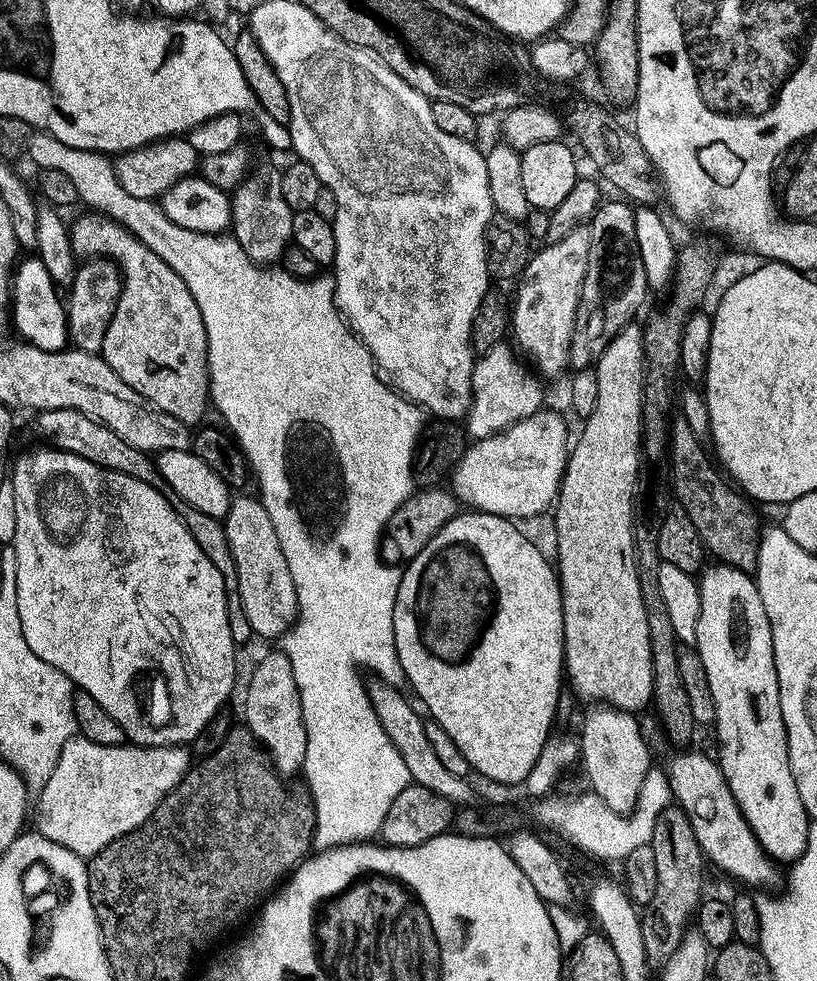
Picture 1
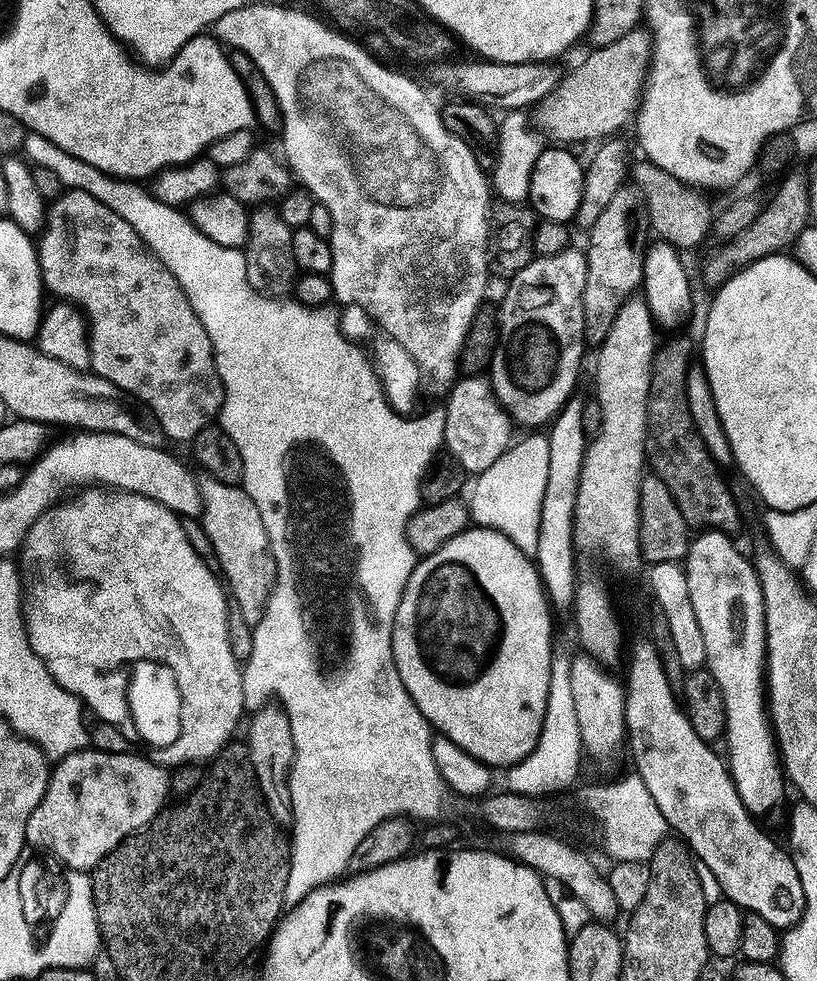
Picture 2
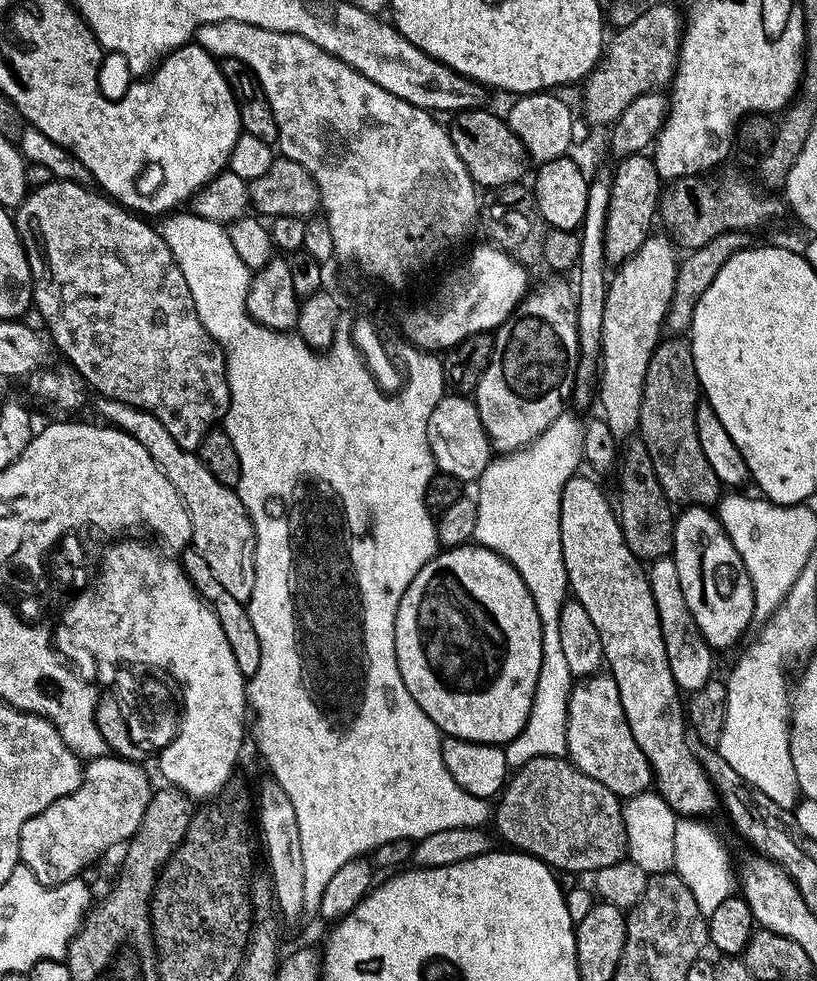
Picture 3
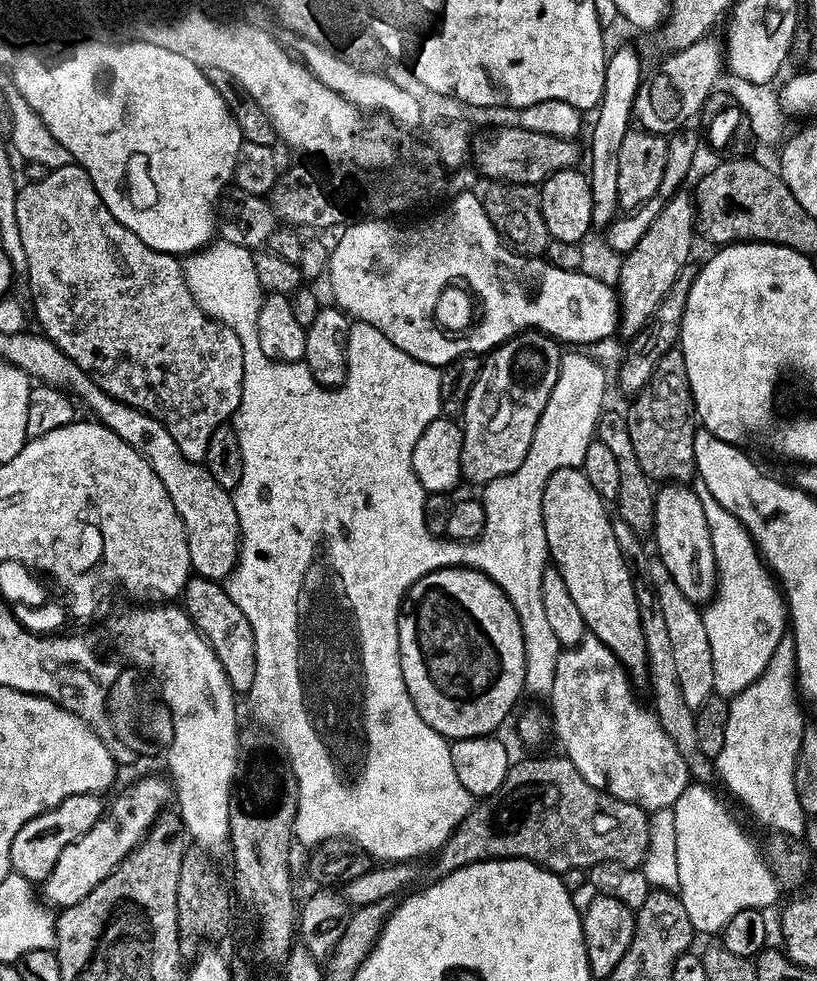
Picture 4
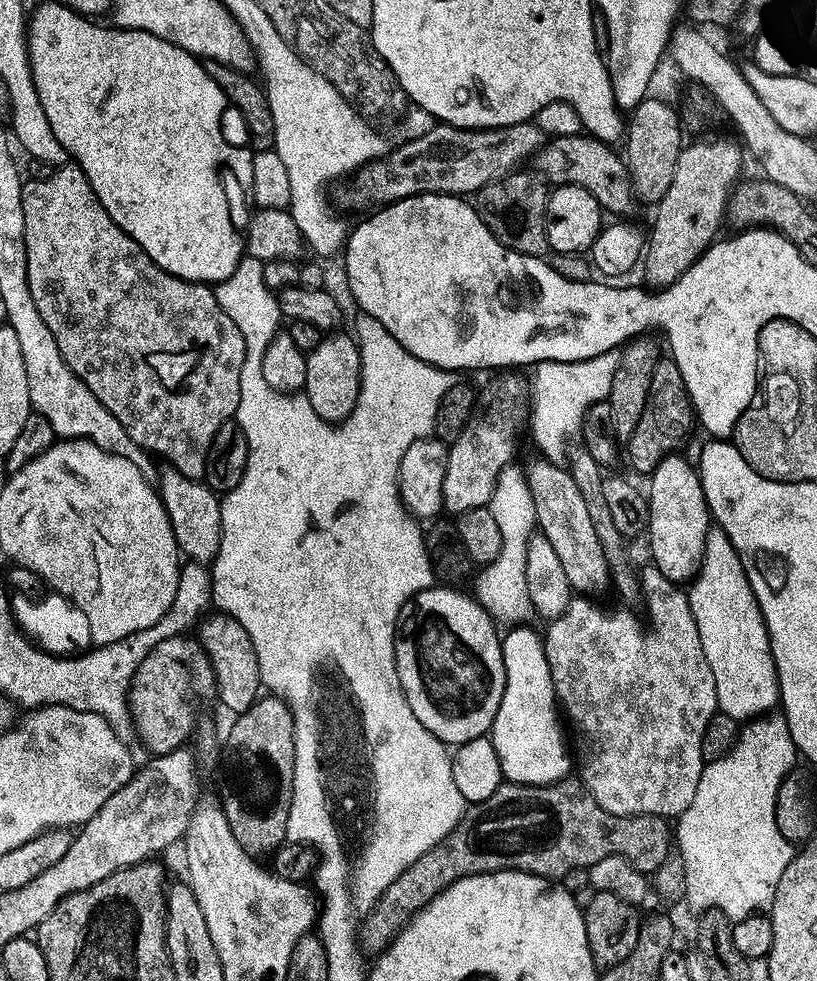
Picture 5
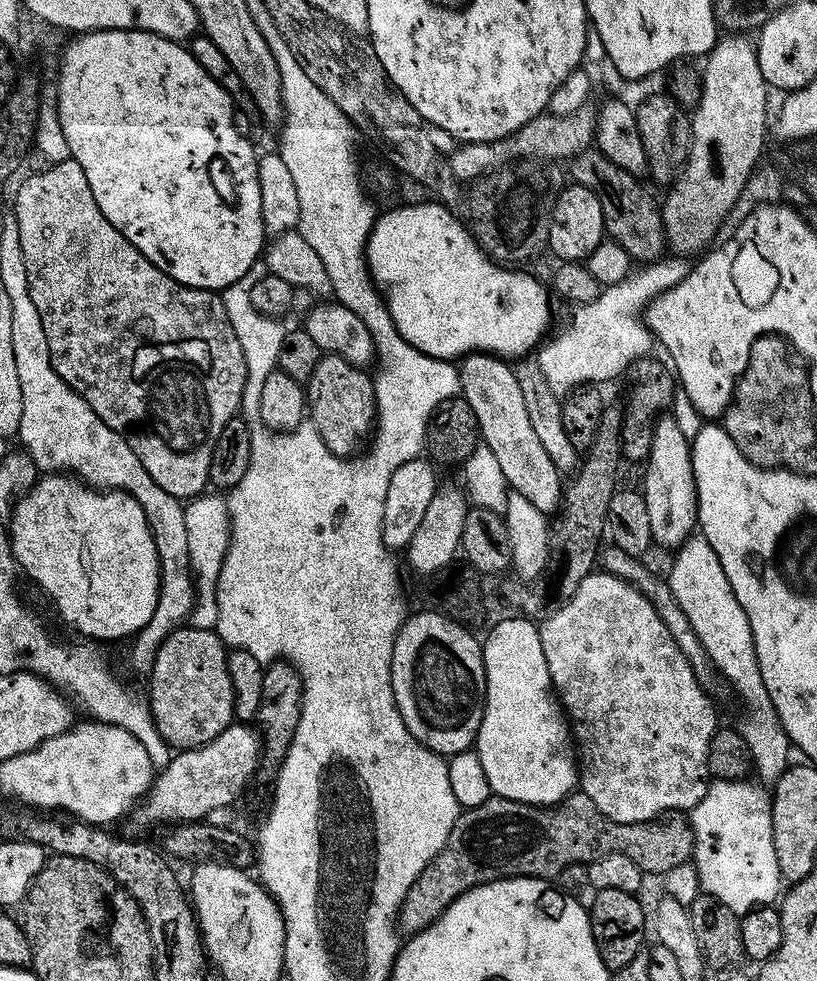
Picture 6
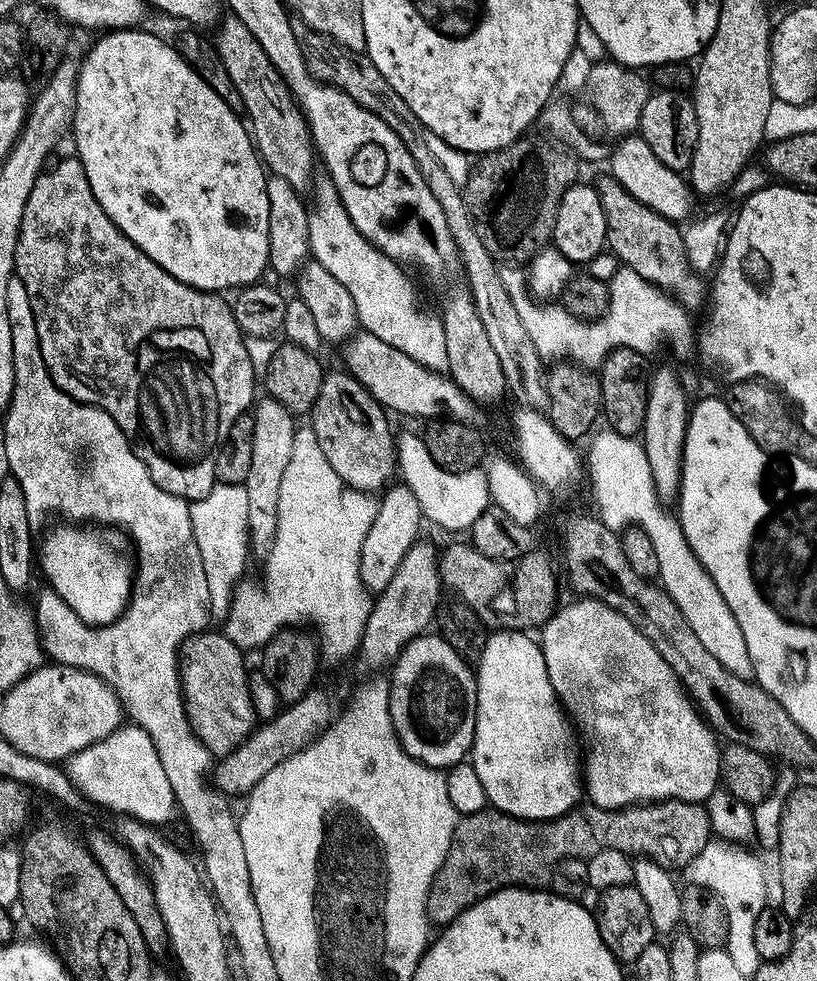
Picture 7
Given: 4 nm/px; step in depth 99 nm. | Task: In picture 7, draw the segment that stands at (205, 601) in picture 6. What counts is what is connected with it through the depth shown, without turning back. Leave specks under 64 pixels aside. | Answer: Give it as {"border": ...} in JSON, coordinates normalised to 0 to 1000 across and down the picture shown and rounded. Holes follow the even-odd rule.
{"border":[[[266,493],[252,508],[234,511],[231,520],[239,556],[242,557],[253,596],[257,597],[256,629],[261,635],[272,636],[279,630],[284,604],[297,590],[296,585],[306,564],[305,509],[295,493]]]}

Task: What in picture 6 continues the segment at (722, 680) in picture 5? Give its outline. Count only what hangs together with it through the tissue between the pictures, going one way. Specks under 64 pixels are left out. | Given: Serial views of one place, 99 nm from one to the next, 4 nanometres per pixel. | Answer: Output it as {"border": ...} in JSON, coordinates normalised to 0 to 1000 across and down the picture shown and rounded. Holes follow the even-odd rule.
{"border":[[[862,545],[843,546],[837,556],[826,560],[825,567],[827,572],[823,575],[823,584],[815,587],[820,601],[830,618],[835,618],[840,630],[845,630],[845,638],[849,646],[854,646],[871,678],[881,684],[890,700],[892,697],[906,708],[911,727],[906,730],[903,745],[911,751],[924,787],[927,785],[939,800],[945,801],[967,780],[967,755],[947,724],[947,716],[942,716],[938,695],[933,695],[933,683],[928,679],[913,622],[908,622],[903,610],[898,610],[889,581],[884,581],[884,573],[879,573],[874,557],[869,557]]]}

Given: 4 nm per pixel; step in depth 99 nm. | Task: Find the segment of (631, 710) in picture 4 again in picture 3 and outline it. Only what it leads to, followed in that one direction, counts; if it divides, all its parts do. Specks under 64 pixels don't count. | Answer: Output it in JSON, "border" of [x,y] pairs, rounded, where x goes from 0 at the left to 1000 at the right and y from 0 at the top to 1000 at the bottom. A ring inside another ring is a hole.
{"border":[[[728,689],[704,698],[694,720],[694,770],[705,783],[720,792],[736,797],[743,804],[760,813],[772,813],[792,806],[799,798],[798,783],[793,774],[781,764],[771,747],[770,737],[761,724],[755,699],[747,689]]]}

